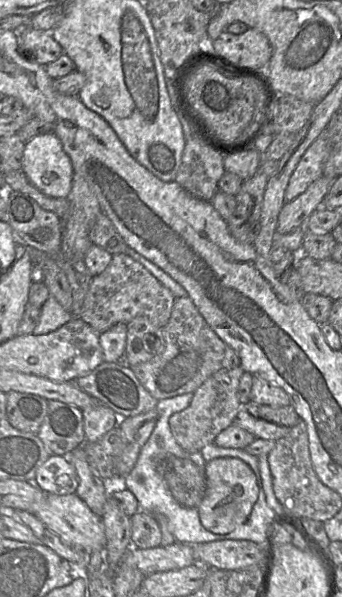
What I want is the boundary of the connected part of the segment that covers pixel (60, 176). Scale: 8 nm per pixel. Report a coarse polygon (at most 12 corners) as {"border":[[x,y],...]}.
{"border":[[52,132],[24,144],[28,181],[53,198],[69,194],[73,166]]}

